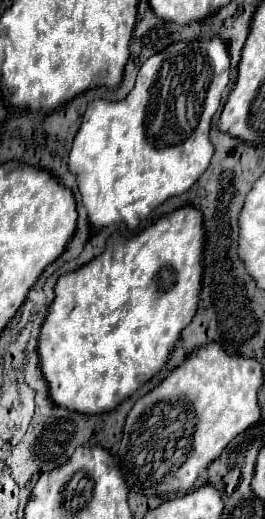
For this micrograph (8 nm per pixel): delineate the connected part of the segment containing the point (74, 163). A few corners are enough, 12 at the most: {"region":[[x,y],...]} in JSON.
{"region":[[222,39],[146,59],[88,105],[68,167],[96,229],[198,181]]}

